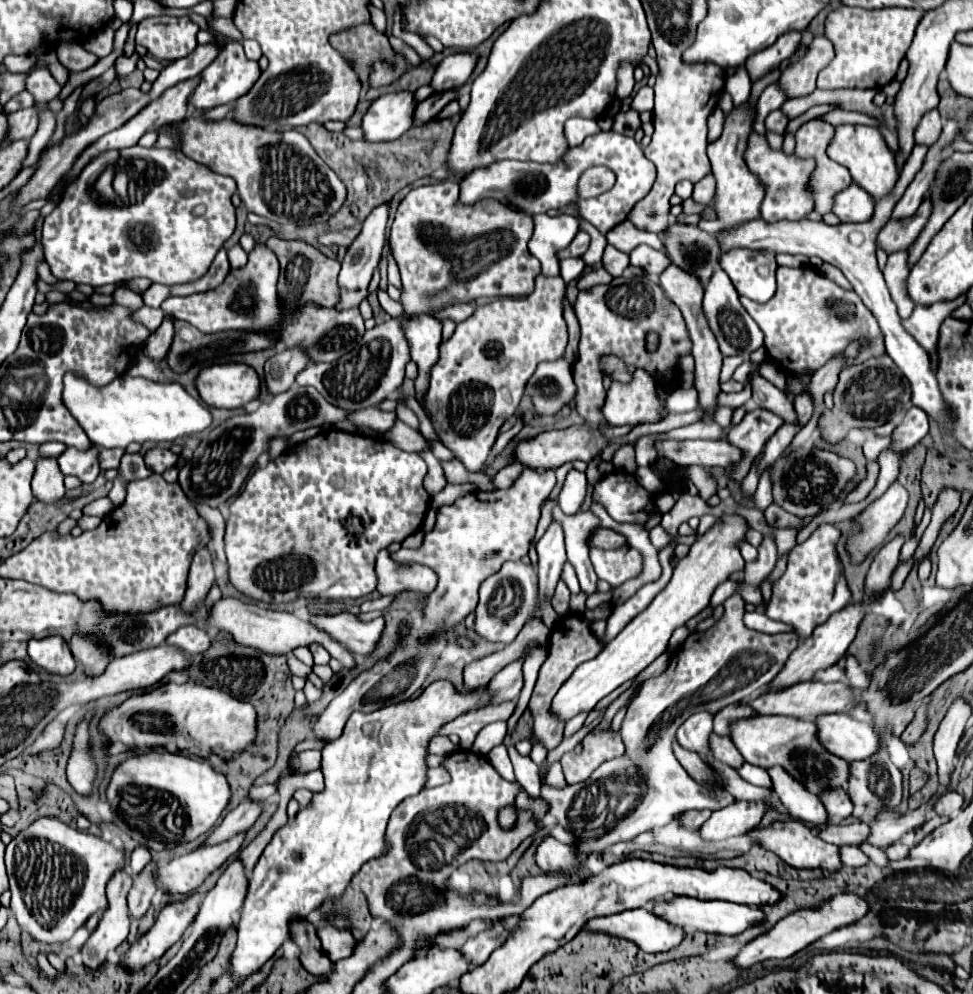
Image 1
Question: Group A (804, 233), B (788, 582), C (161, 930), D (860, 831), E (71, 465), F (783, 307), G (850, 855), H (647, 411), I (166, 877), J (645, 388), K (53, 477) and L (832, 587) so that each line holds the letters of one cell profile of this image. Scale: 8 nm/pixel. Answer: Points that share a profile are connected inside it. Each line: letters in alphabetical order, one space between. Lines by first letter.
A
B L
C
D
E
F
G
H J
I
K

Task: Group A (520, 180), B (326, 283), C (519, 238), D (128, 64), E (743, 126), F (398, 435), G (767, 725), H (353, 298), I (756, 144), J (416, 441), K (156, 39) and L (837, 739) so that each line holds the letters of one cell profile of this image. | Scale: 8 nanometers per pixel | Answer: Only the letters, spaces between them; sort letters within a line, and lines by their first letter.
A
B
C
D
E
F J
G
H
I
K
L

